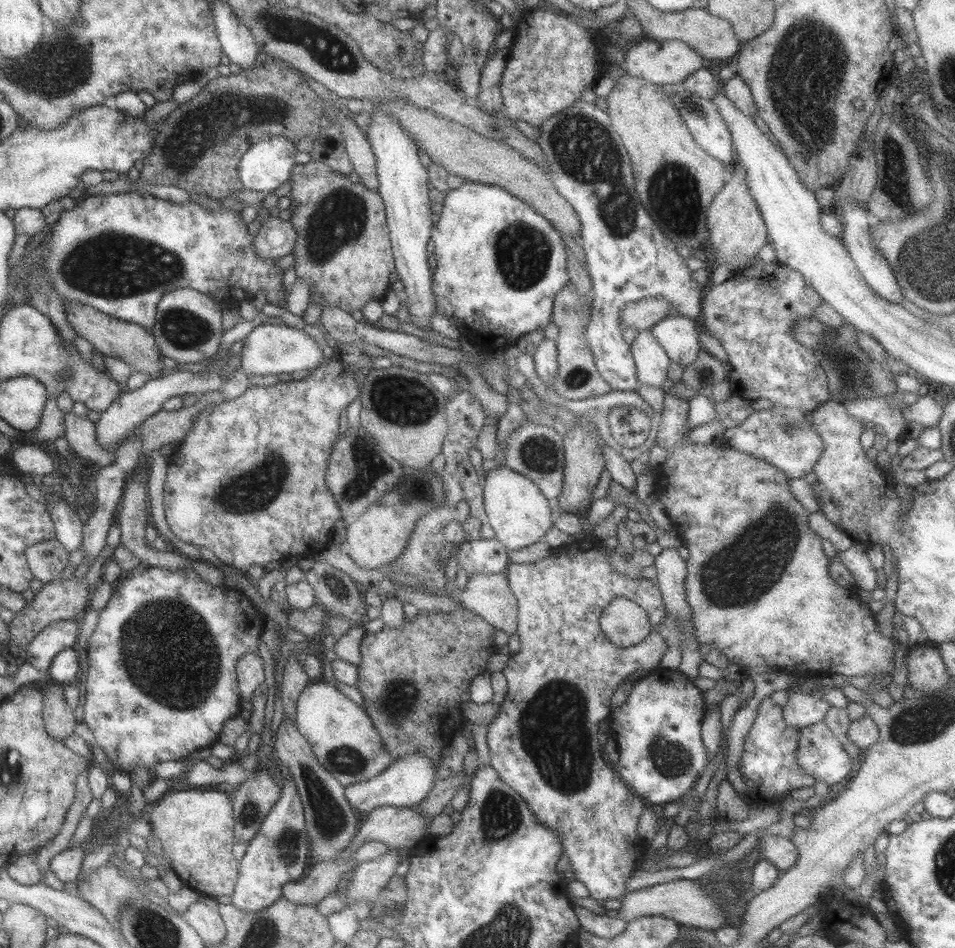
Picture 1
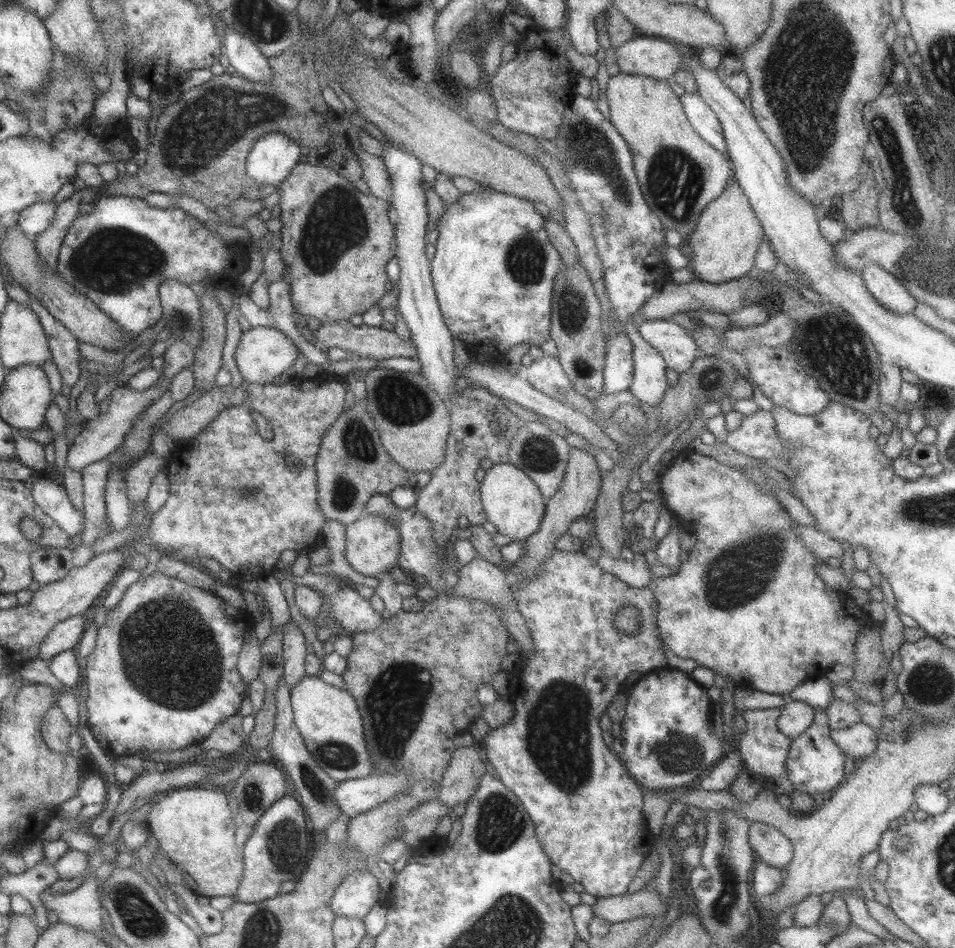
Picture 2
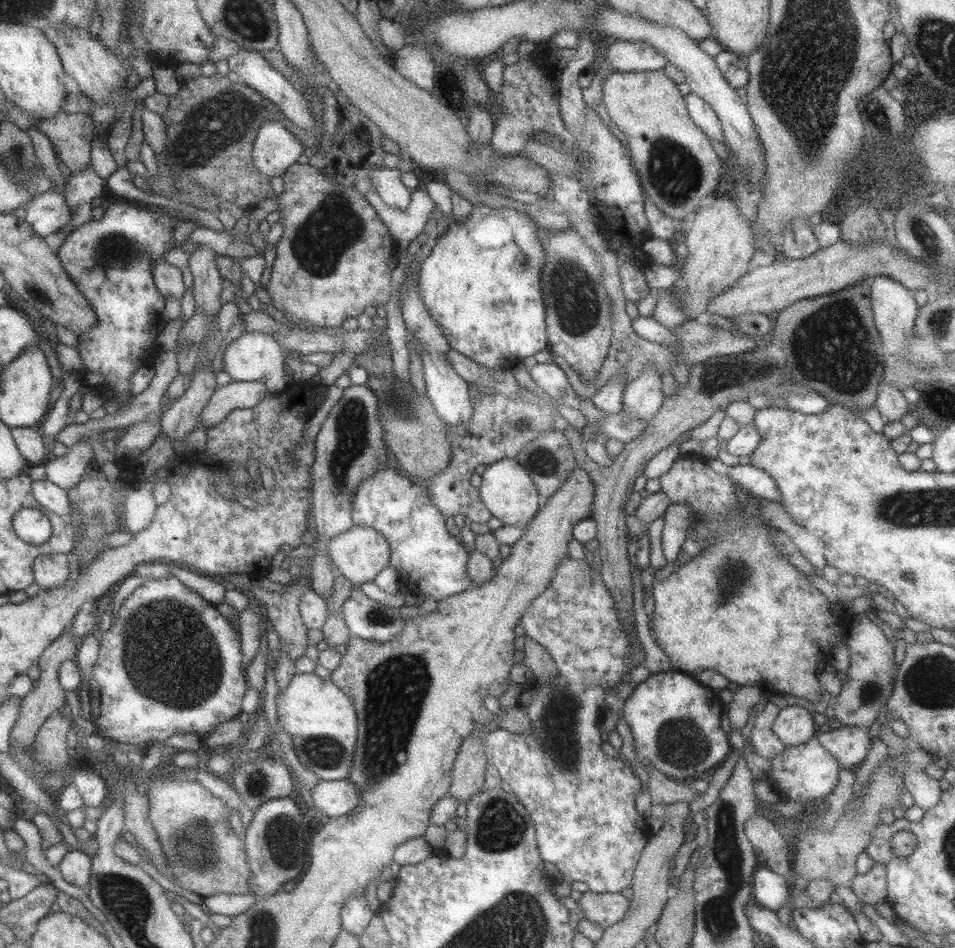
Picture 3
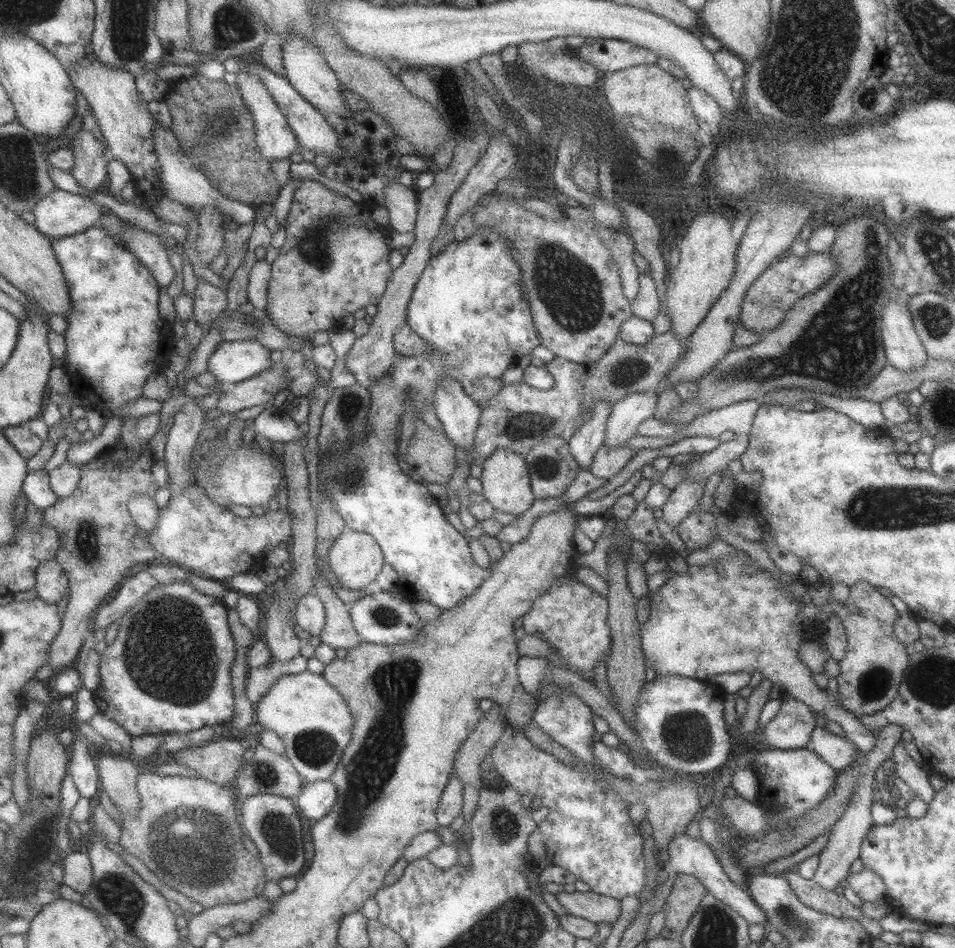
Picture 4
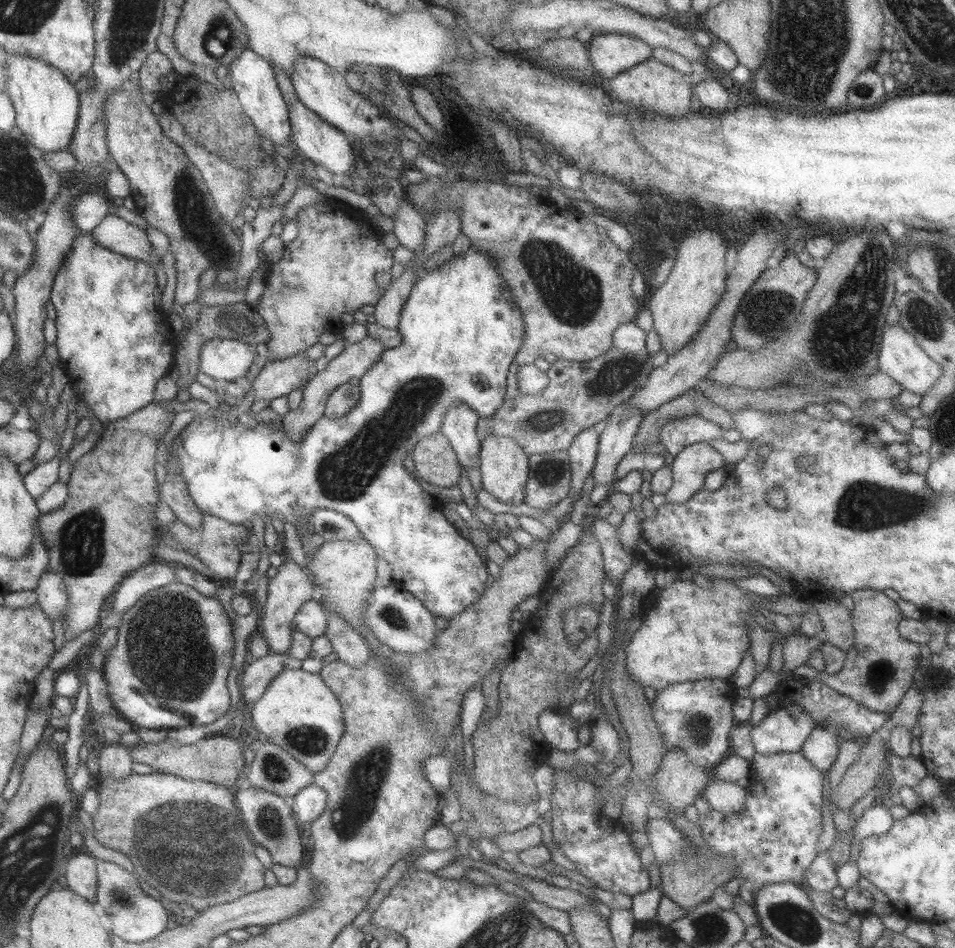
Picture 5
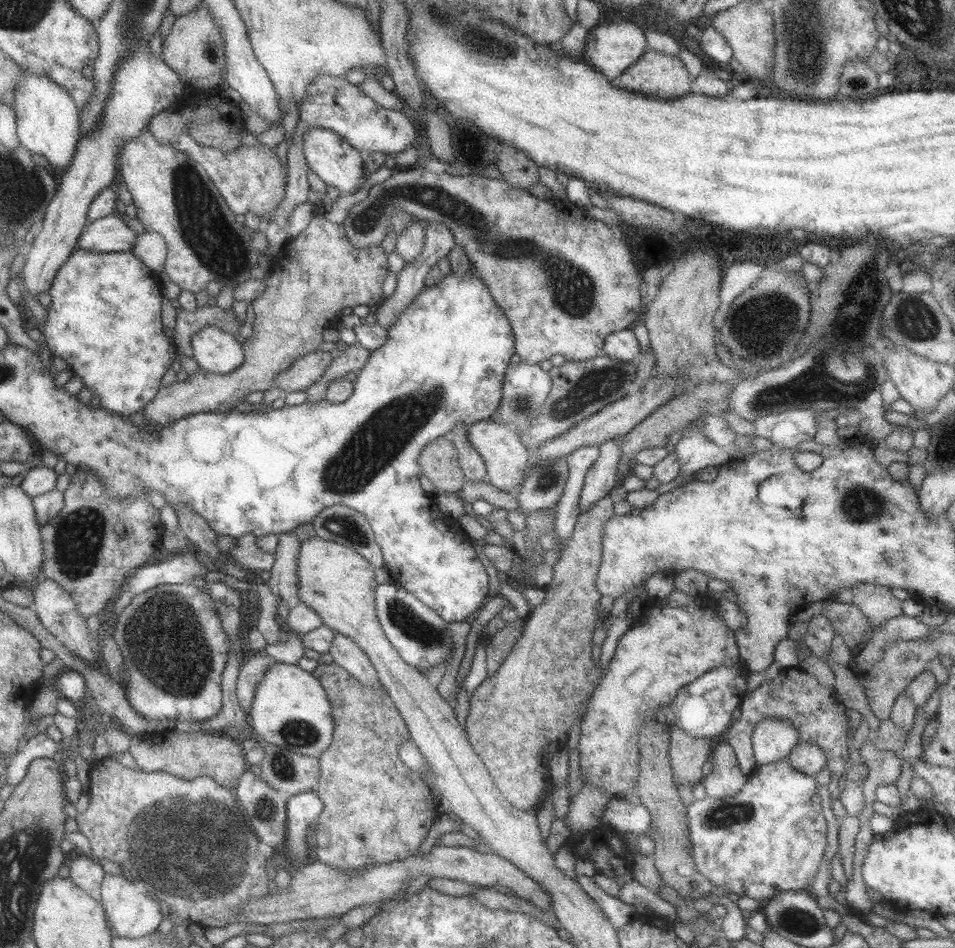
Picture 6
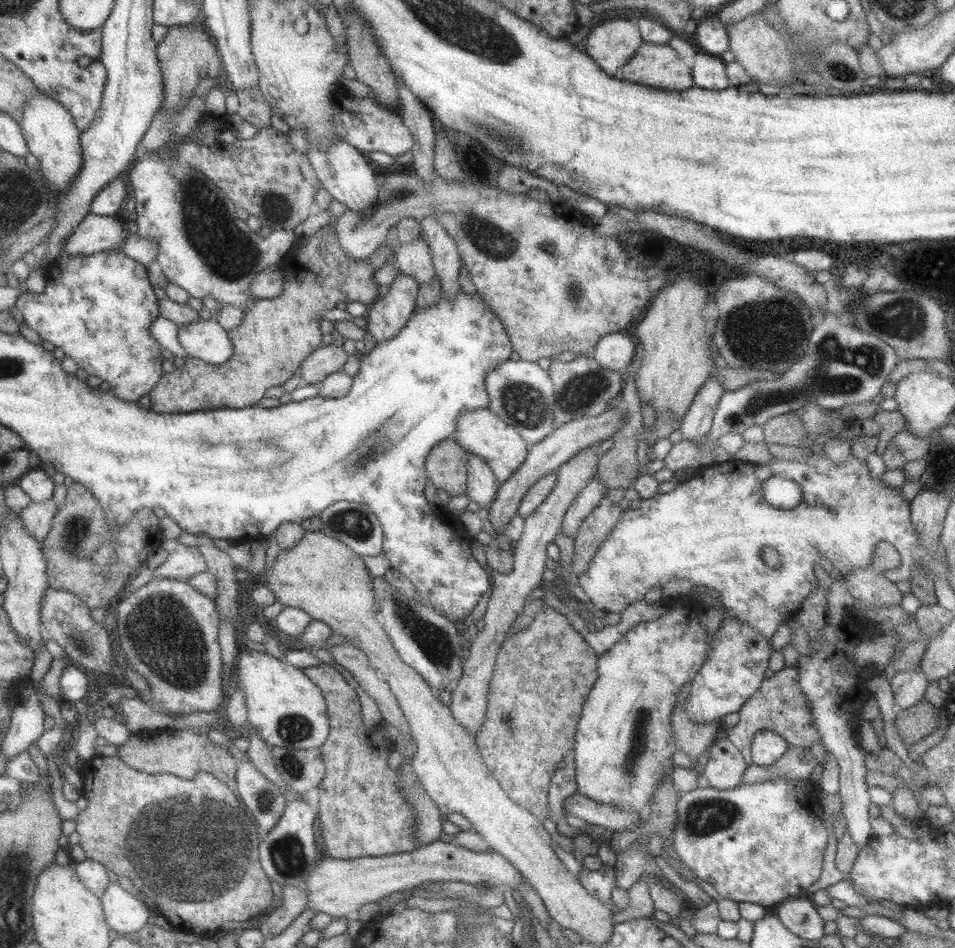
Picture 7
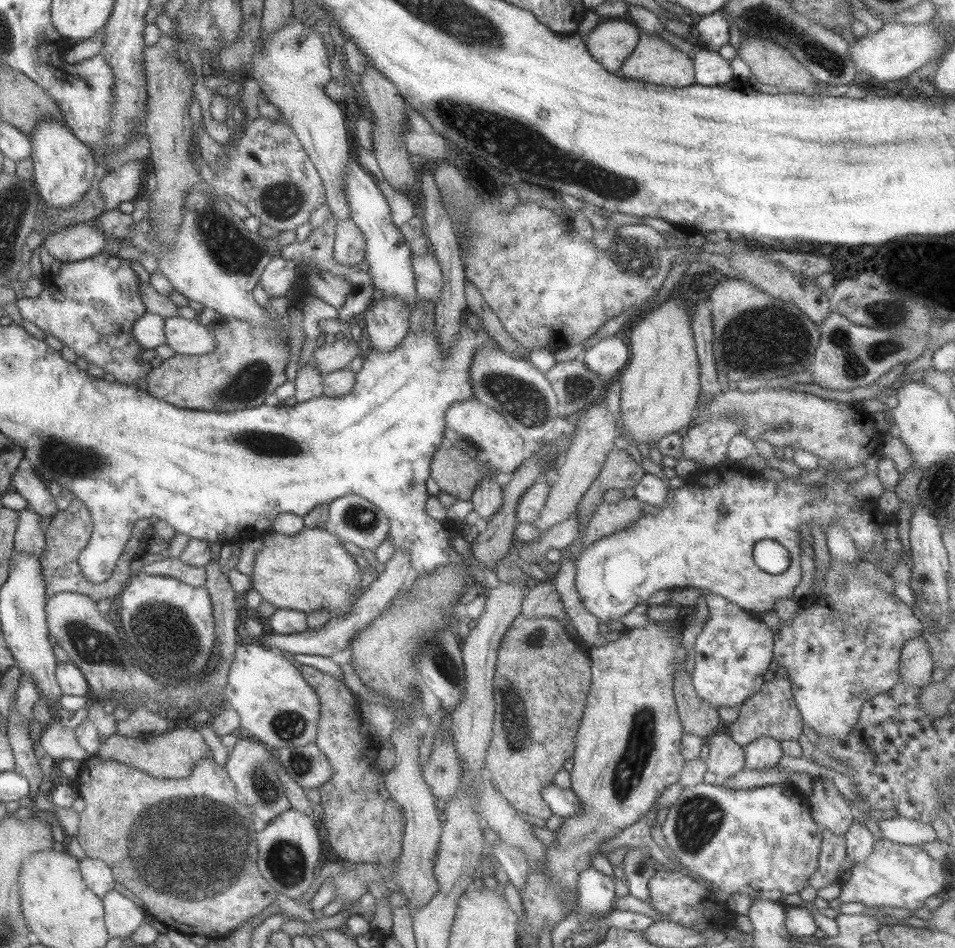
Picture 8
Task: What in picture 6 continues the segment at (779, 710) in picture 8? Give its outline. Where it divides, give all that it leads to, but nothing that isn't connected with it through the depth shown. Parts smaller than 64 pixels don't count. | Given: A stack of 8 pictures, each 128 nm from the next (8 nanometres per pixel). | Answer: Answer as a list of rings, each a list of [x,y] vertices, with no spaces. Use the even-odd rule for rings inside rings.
[[[797,666],[780,669],[774,679],[761,683],[753,691],[747,692],[741,699],[738,709],[740,710],[739,718],[737,721],[731,722],[731,727],[727,730],[725,738],[727,738],[726,742],[731,749],[734,750],[737,768],[743,775],[753,774],[758,767],[750,749],[750,736],[755,725],[766,718],[790,720],[797,731],[798,740],[817,745],[823,753],[826,766],[831,773],[827,791],[831,799],[838,799],[840,795],[837,790],[837,781],[846,766],[845,750],[847,750],[847,745],[845,742],[846,720],[843,714],[845,707],[839,702],[834,689],[823,686],[812,674],[801,671]]]

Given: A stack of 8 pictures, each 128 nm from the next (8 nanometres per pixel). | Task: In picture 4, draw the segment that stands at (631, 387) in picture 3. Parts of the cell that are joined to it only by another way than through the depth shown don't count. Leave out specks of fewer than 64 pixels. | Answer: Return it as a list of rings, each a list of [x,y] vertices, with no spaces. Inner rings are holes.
[[[649,391],[632,392],[613,403],[609,418],[605,422],[604,445],[621,448],[636,434],[636,426],[653,417],[657,395]]]

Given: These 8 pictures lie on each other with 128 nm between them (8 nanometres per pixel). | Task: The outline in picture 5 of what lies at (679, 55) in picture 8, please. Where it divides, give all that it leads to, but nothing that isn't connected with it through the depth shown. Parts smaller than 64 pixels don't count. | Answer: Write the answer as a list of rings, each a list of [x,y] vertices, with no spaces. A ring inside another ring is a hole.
[[[653,57],[643,60],[627,71],[609,78],[607,88],[617,96],[617,100],[622,103],[629,103],[636,107],[641,107],[644,111],[653,111],[668,117],[682,117],[691,104],[691,85],[687,76],[665,66],[661,61]]]

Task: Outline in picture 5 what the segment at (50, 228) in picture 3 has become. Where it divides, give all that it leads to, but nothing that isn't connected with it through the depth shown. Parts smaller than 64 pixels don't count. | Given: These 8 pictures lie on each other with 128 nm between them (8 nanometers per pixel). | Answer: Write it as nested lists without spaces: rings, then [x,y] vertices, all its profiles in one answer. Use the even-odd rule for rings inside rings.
[[[88,192],[76,196],[74,204],[72,204],[72,221],[75,223],[78,234],[89,233],[93,230],[101,219],[107,215],[107,211],[112,207],[111,200],[105,199],[101,192]]]

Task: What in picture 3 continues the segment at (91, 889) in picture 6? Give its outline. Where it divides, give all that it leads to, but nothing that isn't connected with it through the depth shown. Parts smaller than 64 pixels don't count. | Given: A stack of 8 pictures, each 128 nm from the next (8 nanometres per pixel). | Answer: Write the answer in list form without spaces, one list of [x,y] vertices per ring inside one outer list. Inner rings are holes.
[[[71,848],[65,853],[65,856],[58,864],[61,876],[64,881],[85,890],[90,880],[90,856],[79,850],[79,848]]]

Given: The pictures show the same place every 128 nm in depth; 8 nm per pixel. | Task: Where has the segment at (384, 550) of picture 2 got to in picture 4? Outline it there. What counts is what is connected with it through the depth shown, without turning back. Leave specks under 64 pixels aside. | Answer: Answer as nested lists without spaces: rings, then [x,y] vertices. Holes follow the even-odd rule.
[[[345,530],[329,548],[327,563],[341,588],[361,591],[369,582],[376,580],[384,561],[372,536]]]

